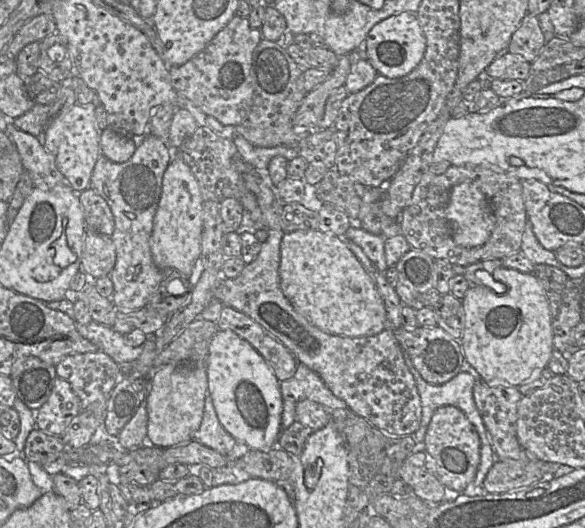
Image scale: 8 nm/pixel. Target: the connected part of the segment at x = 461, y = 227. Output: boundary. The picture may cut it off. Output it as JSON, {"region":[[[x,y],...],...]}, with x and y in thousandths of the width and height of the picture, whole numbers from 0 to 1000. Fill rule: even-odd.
{"region":[[[807,345],[773,354],[764,417],[776,458],[795,470],[826,464],[846,428],[846,409],[827,366]]]}

